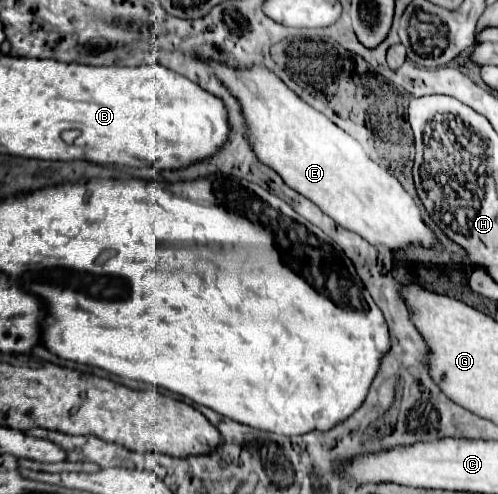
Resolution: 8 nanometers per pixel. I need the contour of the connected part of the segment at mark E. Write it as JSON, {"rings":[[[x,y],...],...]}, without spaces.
{"rings":[[[217,66],[215,72],[243,106],[251,148],[287,186],[315,202],[337,224],[363,236],[373,246],[385,246],[389,250],[403,250],[409,246],[431,250],[439,246],[439,238],[423,222],[421,208],[401,182],[389,170],[373,162],[357,140],[305,104],[273,72],[255,66],[245,72]]]}

